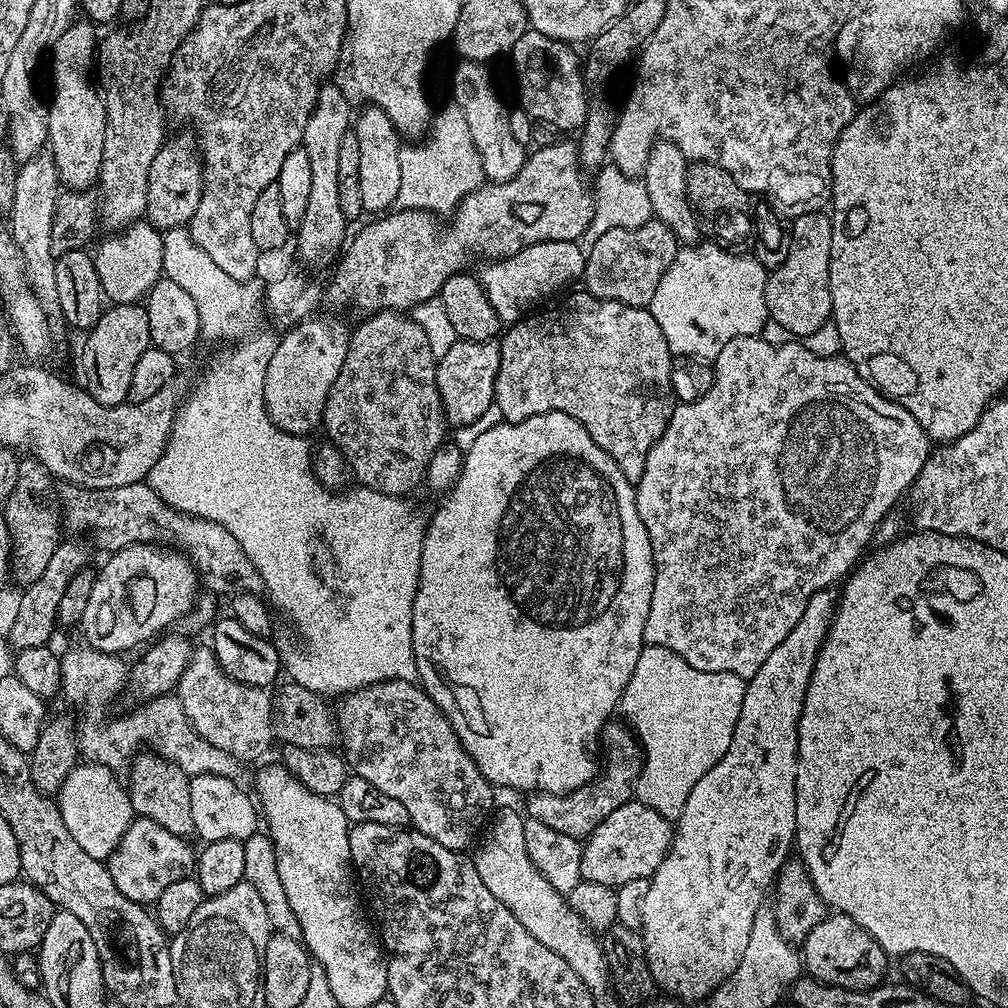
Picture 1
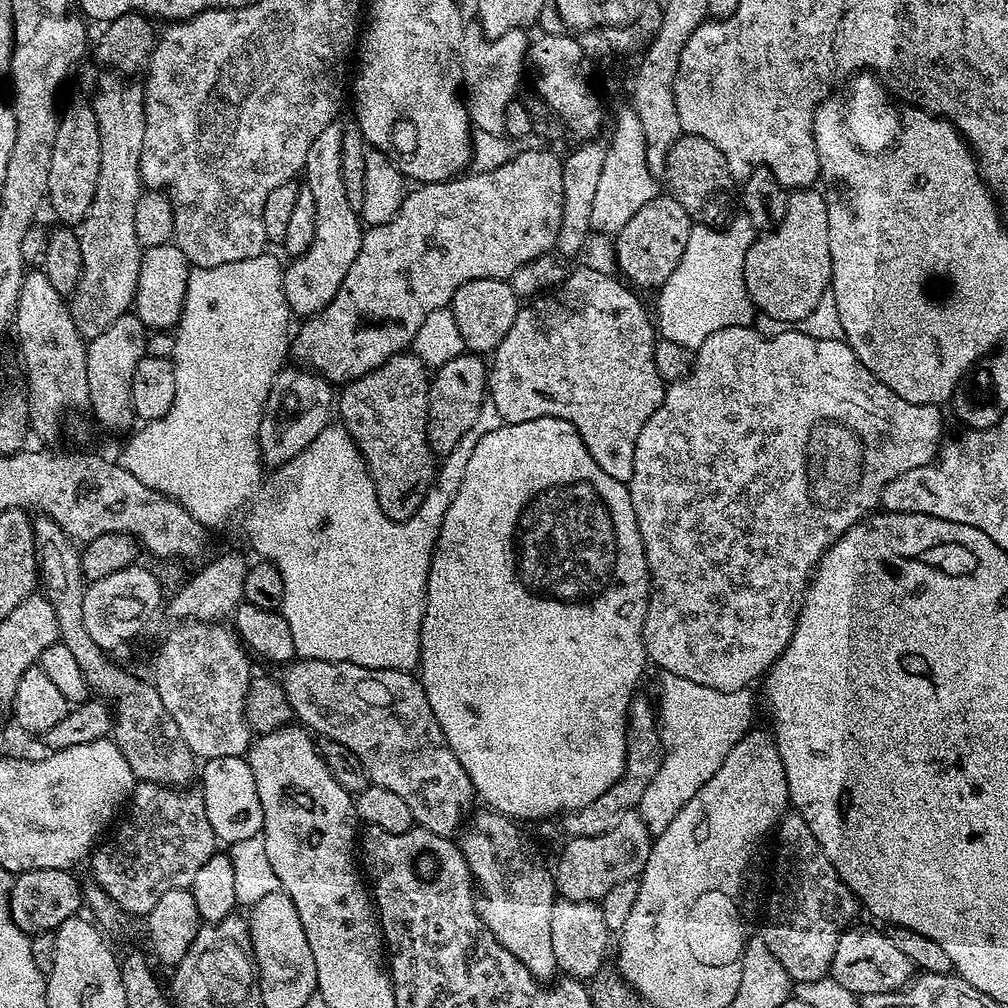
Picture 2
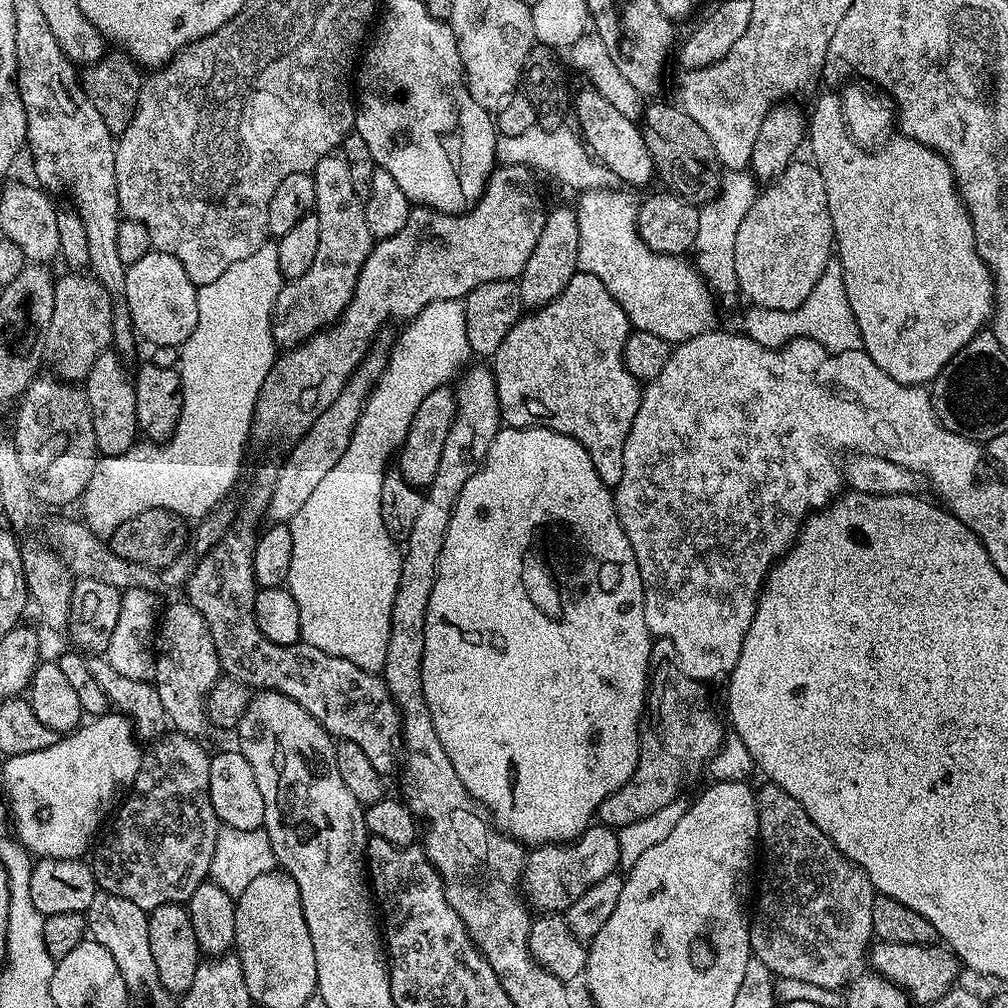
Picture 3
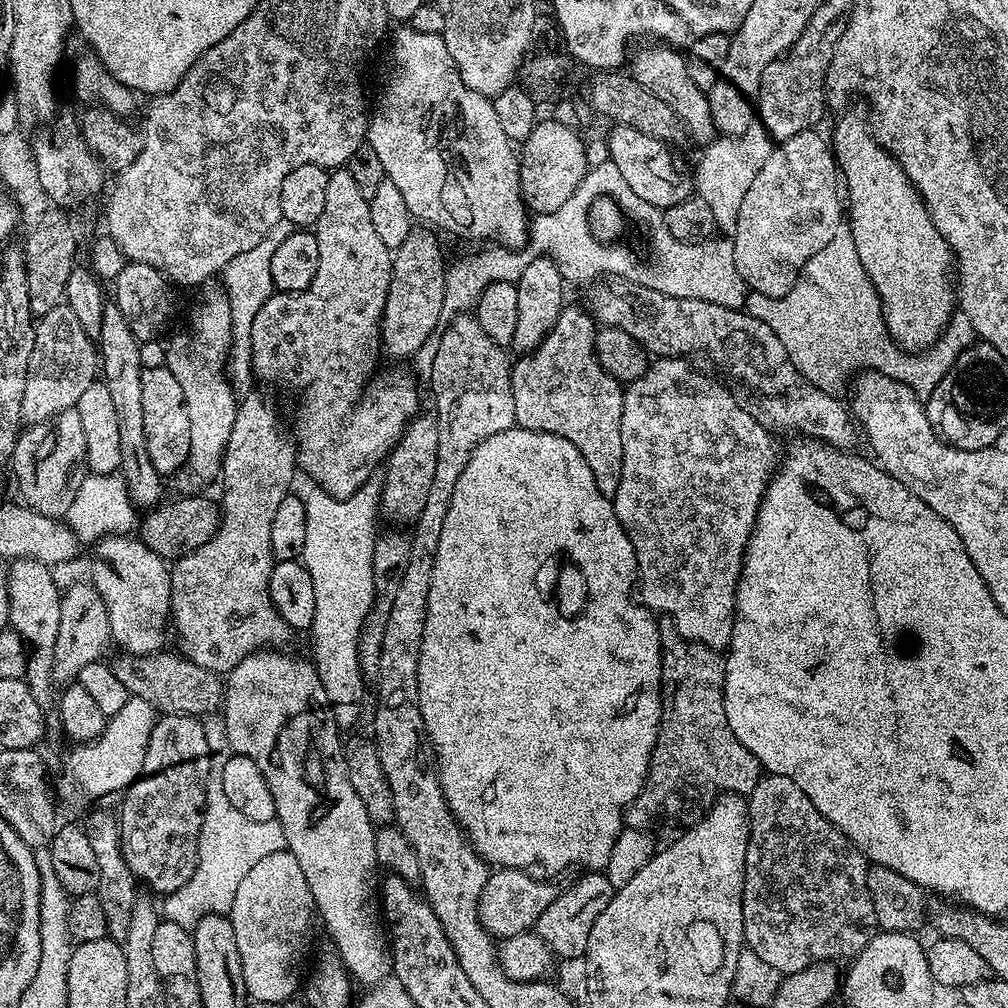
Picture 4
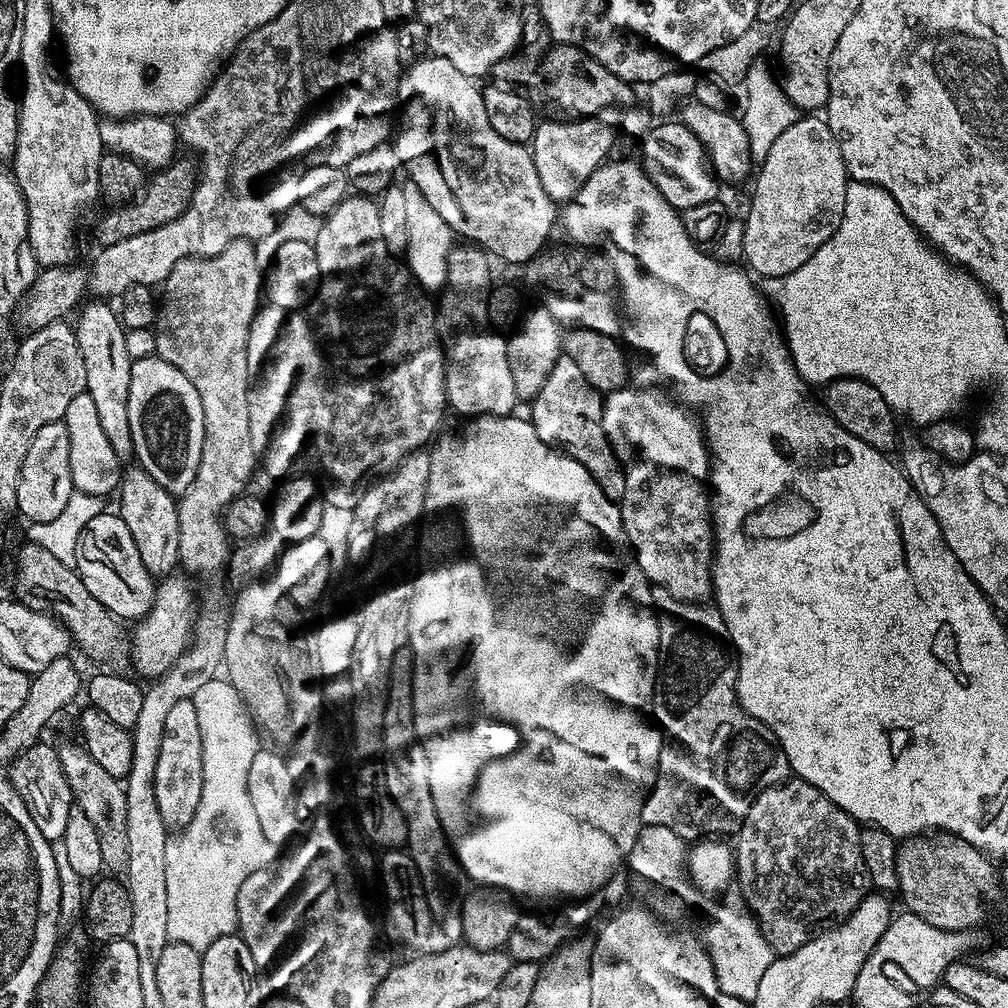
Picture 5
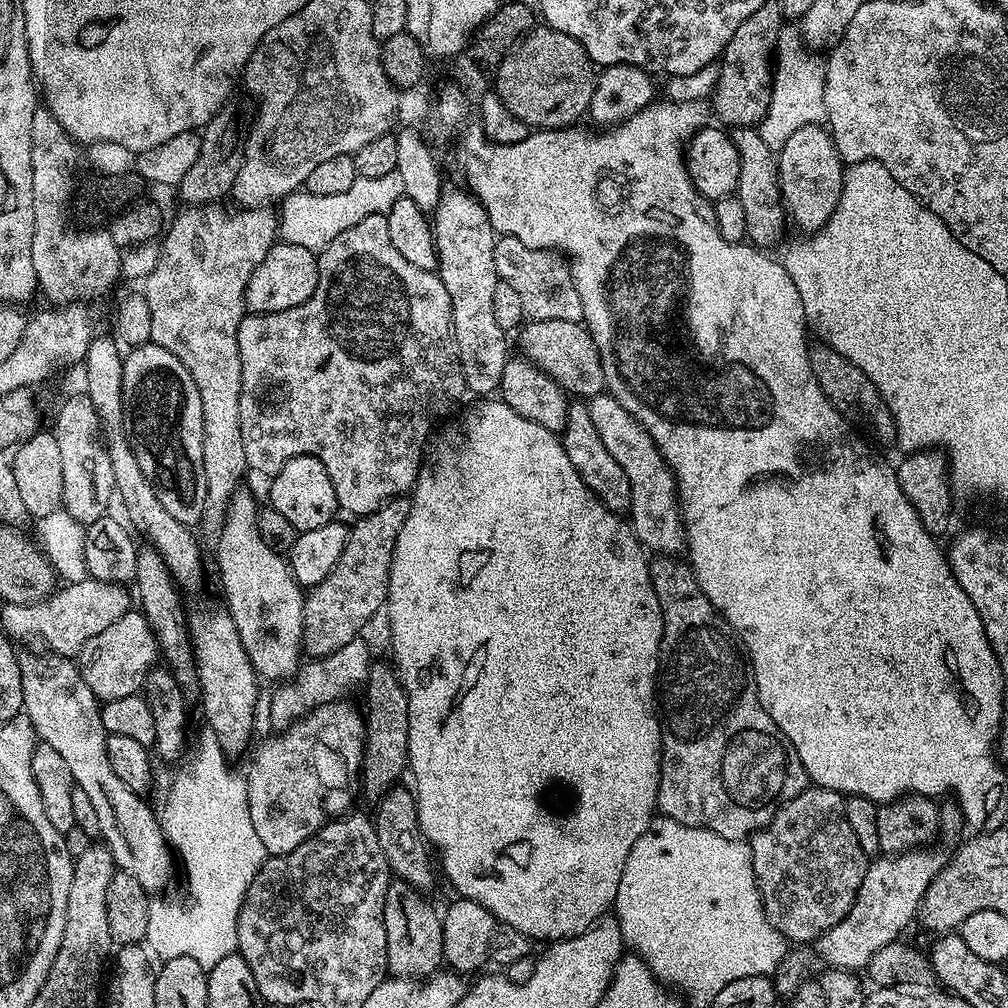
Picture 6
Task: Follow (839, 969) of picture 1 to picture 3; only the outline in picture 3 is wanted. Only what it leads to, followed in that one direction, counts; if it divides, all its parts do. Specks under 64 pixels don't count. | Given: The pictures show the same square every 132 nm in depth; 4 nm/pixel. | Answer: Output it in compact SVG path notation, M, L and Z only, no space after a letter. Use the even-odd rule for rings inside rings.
M876 942L871 945L870 960L871 956L871 971L888 980L890 984L895 984L917 1005L920 1003L931 1006L938 998L942 998L942 994L949 992L957 983L956 975L962 972L962 965L956 955L939 943L906 946Z

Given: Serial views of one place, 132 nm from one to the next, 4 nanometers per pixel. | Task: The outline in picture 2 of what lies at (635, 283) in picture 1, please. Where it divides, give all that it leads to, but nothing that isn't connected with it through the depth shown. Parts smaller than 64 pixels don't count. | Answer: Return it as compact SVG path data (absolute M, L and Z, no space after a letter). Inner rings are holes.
M657 194L615 234L616 268L624 271L623 275L637 289L659 289L666 278L674 274L682 258L682 250L686 250L693 223L692 217L686 214L686 210L682 210L682 202L678 202L671 194Z

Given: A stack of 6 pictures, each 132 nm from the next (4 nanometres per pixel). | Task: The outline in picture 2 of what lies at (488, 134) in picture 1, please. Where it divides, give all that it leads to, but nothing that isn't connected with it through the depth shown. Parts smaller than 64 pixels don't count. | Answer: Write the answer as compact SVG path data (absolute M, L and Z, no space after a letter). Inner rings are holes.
M465 27L462 56L466 63L462 68L462 92L466 97L468 118L475 131L495 136L503 133L506 126L506 106L517 99L516 87L520 84L520 75L526 72L530 43L528 35L524 30L510 30L510 34L489 38L475 27Z

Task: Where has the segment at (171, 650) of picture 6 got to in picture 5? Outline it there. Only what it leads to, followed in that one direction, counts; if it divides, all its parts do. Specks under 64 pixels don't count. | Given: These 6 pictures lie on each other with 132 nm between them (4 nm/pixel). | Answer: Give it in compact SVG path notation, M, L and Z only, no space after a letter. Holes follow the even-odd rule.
M139 466L125 467L120 477L120 508L118 515L126 522L135 545L138 546L138 555L142 558L142 566L153 578L171 576L177 571L180 563L178 550L178 500L170 495L146 470Z

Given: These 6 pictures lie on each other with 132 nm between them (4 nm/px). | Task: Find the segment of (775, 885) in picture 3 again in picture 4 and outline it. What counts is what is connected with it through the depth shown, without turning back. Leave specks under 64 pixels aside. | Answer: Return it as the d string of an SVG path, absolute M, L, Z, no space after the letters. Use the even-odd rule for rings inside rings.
M771 774L761 775L754 790L747 797L746 803L748 806L748 849L744 867L744 905L742 906L745 945L754 954L758 954L758 958L764 959L768 965L774 966L774 970L778 970L781 974L801 972L811 964L840 962L843 956L855 958L867 946L870 933L874 928L870 890L866 890L869 861L865 860L864 855L854 847L851 840L847 840L826 817L818 814L818 806L814 806L814 802L810 802L810 798L806 798L806 794L802 794L801 788L794 782L790 782L790 778Z

